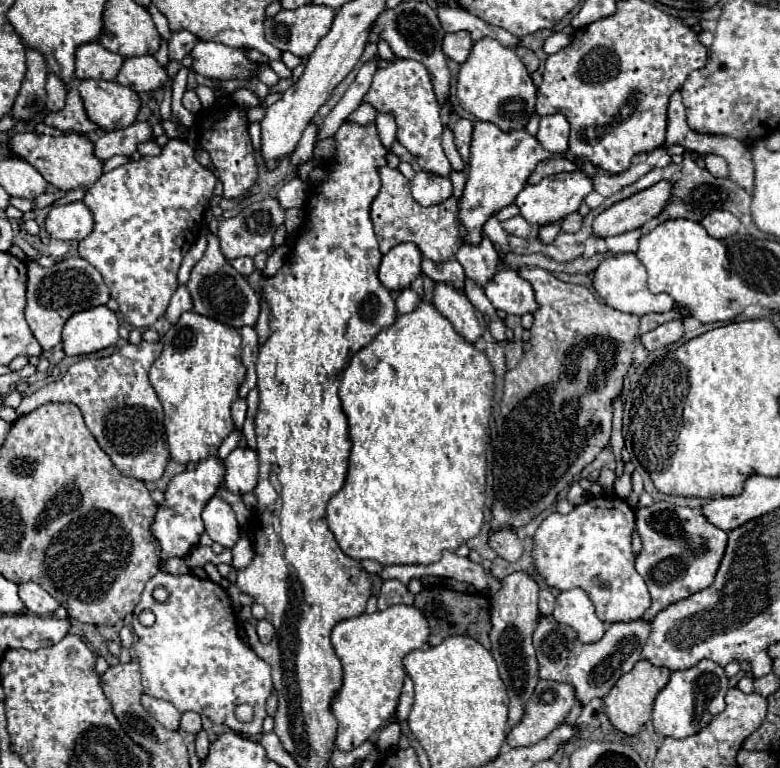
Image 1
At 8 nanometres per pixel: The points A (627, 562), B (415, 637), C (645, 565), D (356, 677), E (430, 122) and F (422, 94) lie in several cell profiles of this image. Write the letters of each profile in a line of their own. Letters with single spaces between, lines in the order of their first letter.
A
B D
C
E F

